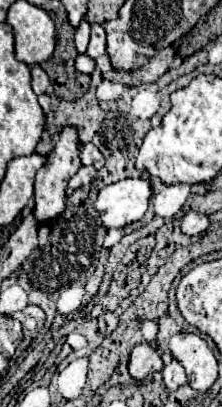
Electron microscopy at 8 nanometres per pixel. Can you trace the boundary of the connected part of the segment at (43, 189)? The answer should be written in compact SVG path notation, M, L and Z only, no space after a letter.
M67 126L63 128L63 132L59 134L55 148L47 154L47 162L45 166L37 172L35 178L35 216L37 222L49 222L49 220L57 220L65 208L65 190L67 190L67 182L73 174L77 174L77 170L81 168L81 160L79 160L79 134L75 126Z

